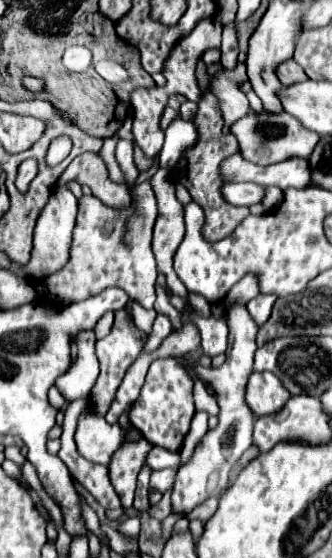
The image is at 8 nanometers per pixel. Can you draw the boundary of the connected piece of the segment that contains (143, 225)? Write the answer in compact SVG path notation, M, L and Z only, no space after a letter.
M150 179L134 185L132 205L126 209L108 207L100 203L94 195L84 195L78 199L78 217L72 231L70 259L68 263L42 281L44 293L50 301L72 301L90 299L104 291L104 287L120 287L128 297L140 303L144 309L152 309L156 301L156 261L150 249L152 227L156 221L156 195L152 191Z

